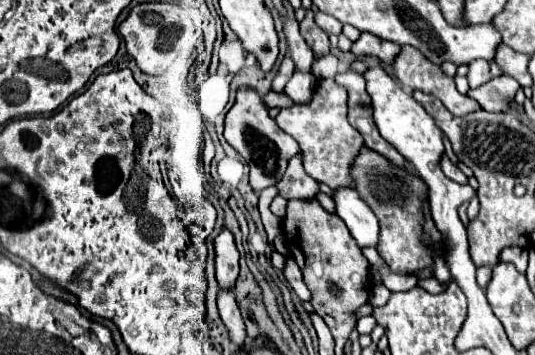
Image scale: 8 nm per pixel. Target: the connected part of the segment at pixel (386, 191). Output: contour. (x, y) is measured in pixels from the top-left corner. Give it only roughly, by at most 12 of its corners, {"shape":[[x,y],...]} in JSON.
{"shape":[[379,153],[353,163],[357,193],[381,225],[395,273],[431,267],[427,185]]}

